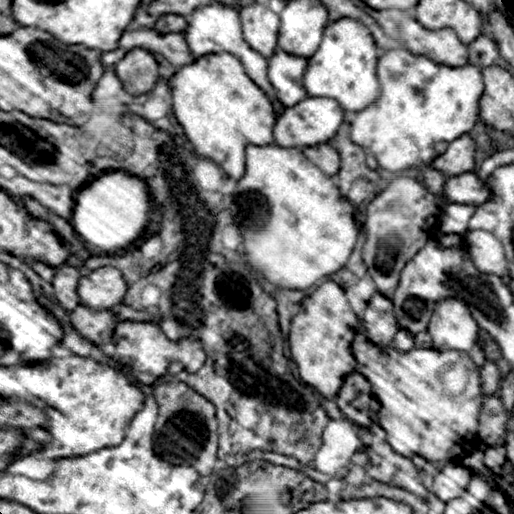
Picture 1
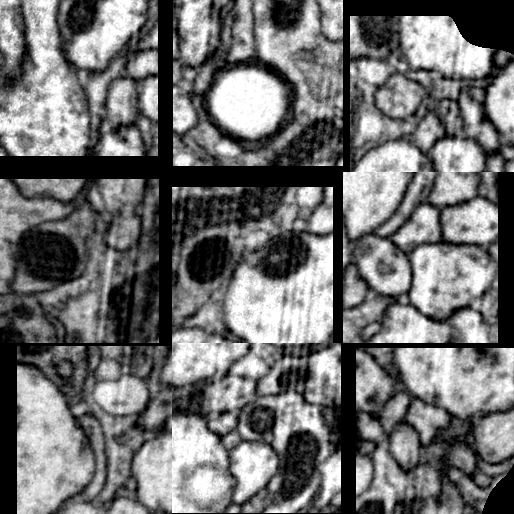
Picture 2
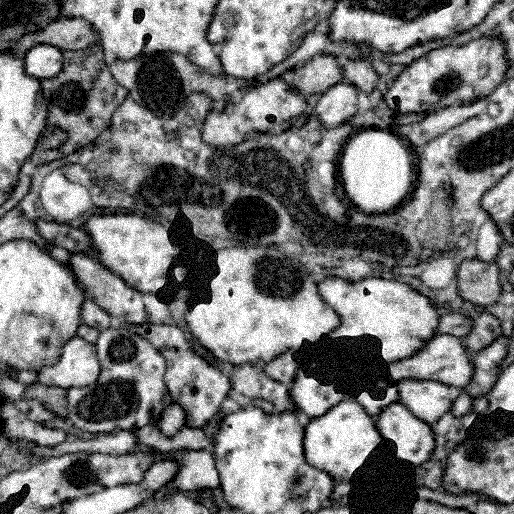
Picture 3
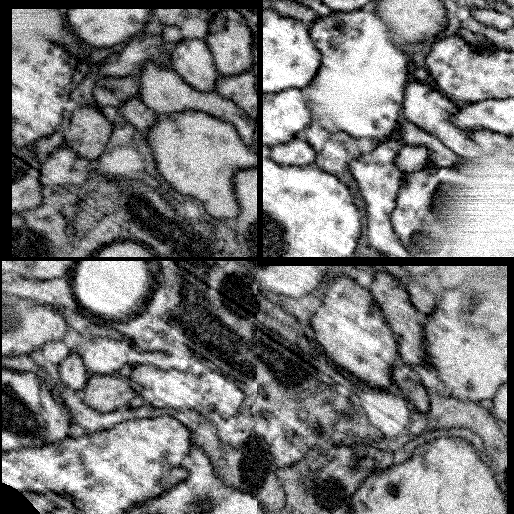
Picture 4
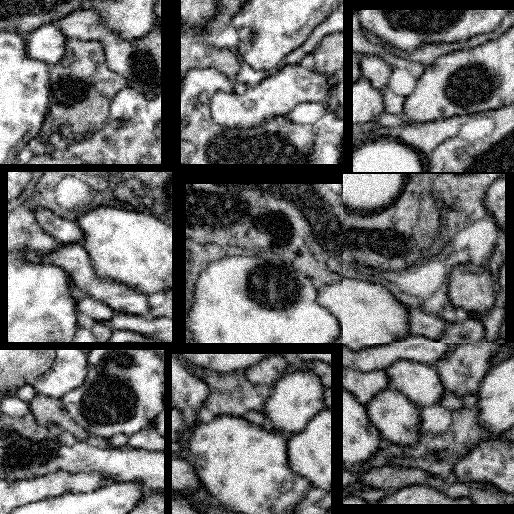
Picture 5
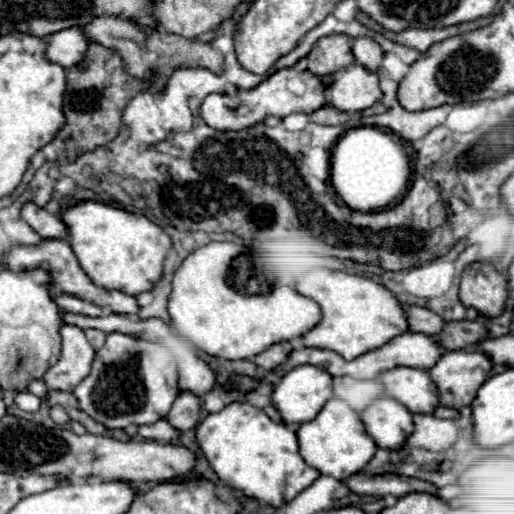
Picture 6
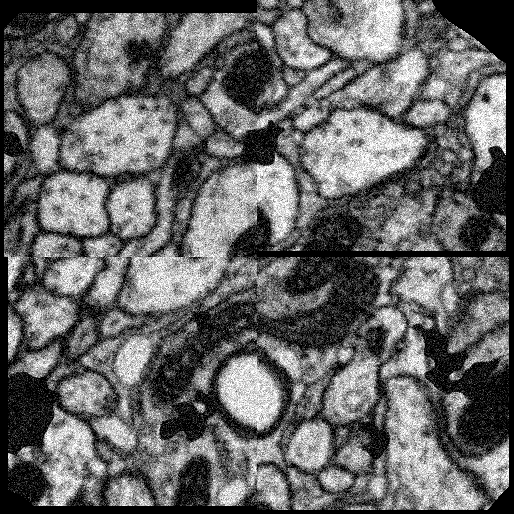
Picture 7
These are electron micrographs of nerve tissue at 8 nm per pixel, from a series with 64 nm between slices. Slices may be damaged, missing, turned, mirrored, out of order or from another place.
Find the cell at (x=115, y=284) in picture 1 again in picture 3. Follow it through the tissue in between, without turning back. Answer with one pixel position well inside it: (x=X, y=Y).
(x=338, y=104)

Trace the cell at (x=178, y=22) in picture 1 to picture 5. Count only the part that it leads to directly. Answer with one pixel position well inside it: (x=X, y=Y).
(x=458, y=338)

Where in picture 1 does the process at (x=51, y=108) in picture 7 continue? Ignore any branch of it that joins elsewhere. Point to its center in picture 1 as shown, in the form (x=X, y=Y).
(x=503, y=107)

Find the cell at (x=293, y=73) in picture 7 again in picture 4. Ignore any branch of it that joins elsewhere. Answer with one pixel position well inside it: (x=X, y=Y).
(x=431, y=281)

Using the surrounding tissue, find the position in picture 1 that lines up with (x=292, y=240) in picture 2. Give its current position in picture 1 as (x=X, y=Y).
(x=242, y=203)

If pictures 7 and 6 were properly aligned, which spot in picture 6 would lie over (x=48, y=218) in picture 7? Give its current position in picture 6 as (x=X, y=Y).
(x=361, y=450)

